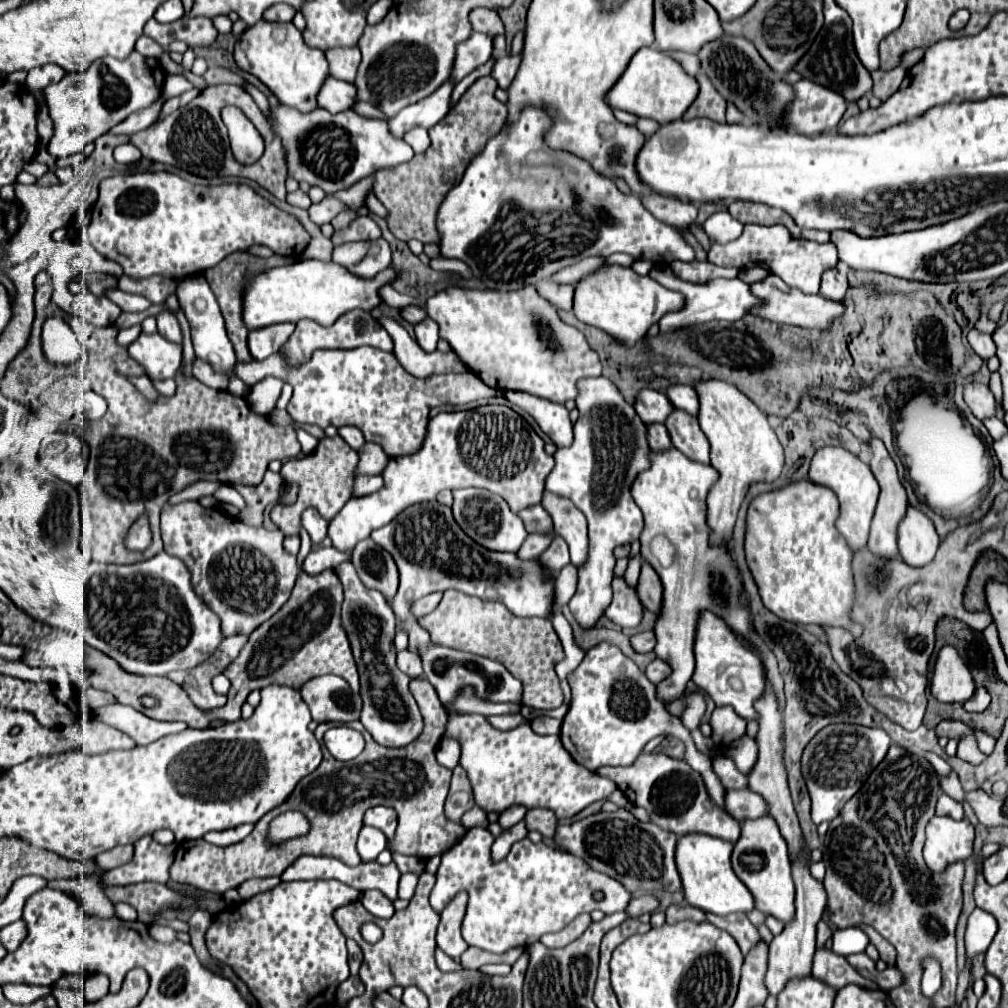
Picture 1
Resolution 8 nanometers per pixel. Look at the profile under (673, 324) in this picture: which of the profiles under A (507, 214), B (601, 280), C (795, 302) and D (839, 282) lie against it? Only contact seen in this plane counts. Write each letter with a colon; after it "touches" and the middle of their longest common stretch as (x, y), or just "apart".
A: touches (662, 265)
B: touches (669, 289)
C: touches (758, 296)
D: apart

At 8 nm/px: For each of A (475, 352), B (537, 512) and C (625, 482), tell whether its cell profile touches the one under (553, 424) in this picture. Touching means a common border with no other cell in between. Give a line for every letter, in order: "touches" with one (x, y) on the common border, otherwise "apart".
A: touches (536, 395)
B: apart
C: touches (573, 438)

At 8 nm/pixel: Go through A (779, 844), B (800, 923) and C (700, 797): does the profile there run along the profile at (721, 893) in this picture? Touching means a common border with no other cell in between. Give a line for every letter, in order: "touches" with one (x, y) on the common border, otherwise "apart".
A: touches (741, 879)
B: apart
C: touches (708, 835)

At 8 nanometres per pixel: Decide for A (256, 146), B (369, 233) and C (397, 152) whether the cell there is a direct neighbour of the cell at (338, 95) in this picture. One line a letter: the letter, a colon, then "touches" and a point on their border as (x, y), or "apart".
A: apart
B: apart
C: touches (333, 112)

